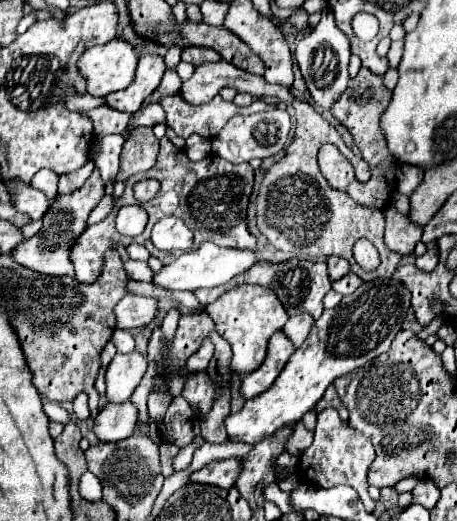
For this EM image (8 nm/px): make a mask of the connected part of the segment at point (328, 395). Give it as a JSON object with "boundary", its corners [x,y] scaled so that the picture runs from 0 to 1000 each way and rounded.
{"boundary":[[[720,741],[720,745],[711,749],[707,764],[694,772],[694,779],[689,779],[689,783],[694,783],[694,791],[698,791],[698,787],[707,787],[707,783],[716,783],[716,779],[729,779],[729,783],[742,791],[742,802],[746,802],[751,810],[759,810],[759,806],[764,806],[759,783],[755,783],[755,779],[751,779],[751,772],[742,768],[733,741]]]}

